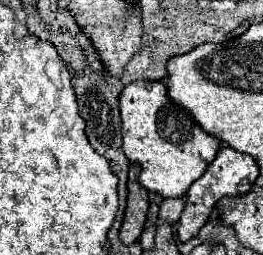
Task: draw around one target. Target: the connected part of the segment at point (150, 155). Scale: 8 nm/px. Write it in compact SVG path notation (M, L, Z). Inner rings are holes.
M134 81L120 93L122 151L128 161L142 167L138 183L162 197L182 197L202 177L220 149L220 141L208 135L184 109L168 97L162 81Z

